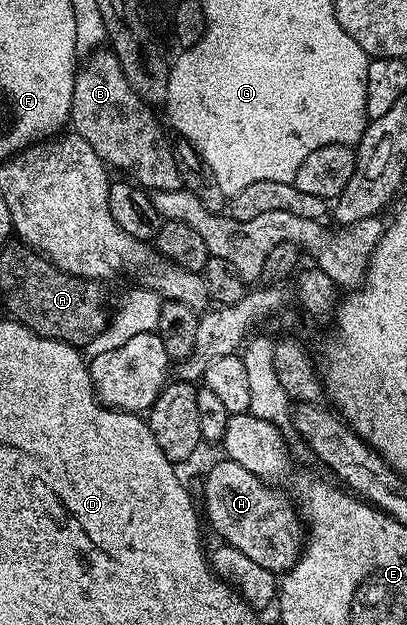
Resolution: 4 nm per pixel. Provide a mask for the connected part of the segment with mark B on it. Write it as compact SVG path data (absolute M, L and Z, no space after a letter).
M96 50L82 61L81 67L75 74L73 86L73 106L71 107L70 127L74 135L85 138L93 150L103 159L104 164L120 168L124 177L130 178L140 188L157 191L177 191L184 187L185 181L179 173L179 164L175 161L175 152L159 125L159 120L154 116L152 105L146 104L143 99L129 86L125 78L125 70L121 70L121 62L110 50Z

